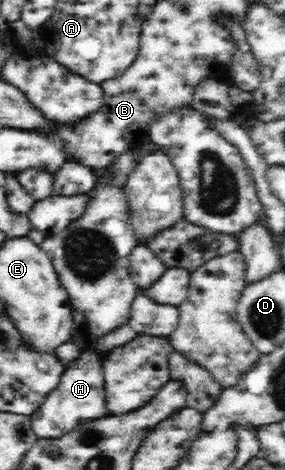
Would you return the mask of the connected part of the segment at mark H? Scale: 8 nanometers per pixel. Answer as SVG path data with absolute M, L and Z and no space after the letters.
M87 350L82 351L77 360L67 364L59 386L45 397L45 401L33 415L30 415L30 418L37 439L57 439L80 427L82 423L95 422L109 414L102 355L95 350Z

